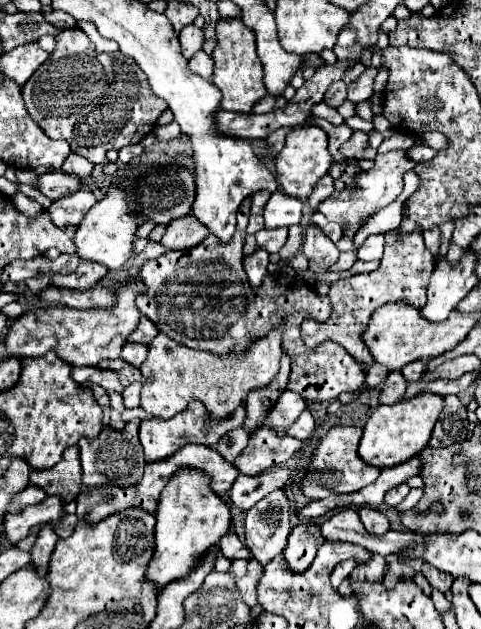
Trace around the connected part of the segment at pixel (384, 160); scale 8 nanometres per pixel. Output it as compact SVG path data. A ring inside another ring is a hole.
M404 149L388 151L388 153L384 153L384 155L378 153L376 159L374 159L374 167L372 167L370 171L364 171L364 173L360 173L360 175L356 177L358 191L348 191L348 189L344 189L342 193L332 195L330 199L326 199L326 201L320 203L318 211L324 213L330 221L336 221L336 223L342 225L342 219L348 219L348 223L350 223L348 229L344 231L344 237L336 243L336 247L338 247L340 251L354 251L352 237L354 237L354 233L356 233L358 227L360 227L360 219L366 217L366 215L374 215L374 213L380 211L382 207L386 207L388 203L392 203L392 201L402 193L402 187L404 187L402 177L404 177L404 173L410 171L410 169L414 169L414 167L416 167L416 161L408 159L408 155L406 155Z

